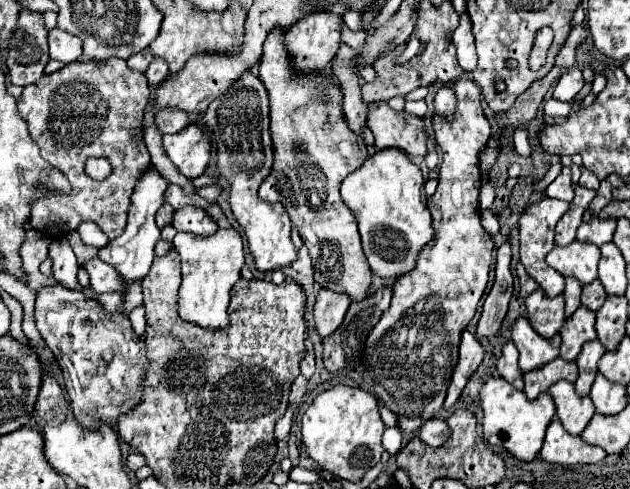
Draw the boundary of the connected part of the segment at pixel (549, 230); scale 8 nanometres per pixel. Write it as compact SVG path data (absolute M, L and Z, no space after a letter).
M542 198L540 202L530 204L520 220L518 220L518 228L520 228L520 262L526 266L528 274L540 284L540 288L548 294L548 296L558 296L564 290L564 276L556 274L556 270L552 270L546 264L546 254L554 248L554 226L556 222L564 216L564 212L570 208L568 202L564 200L556 200L556 198Z

